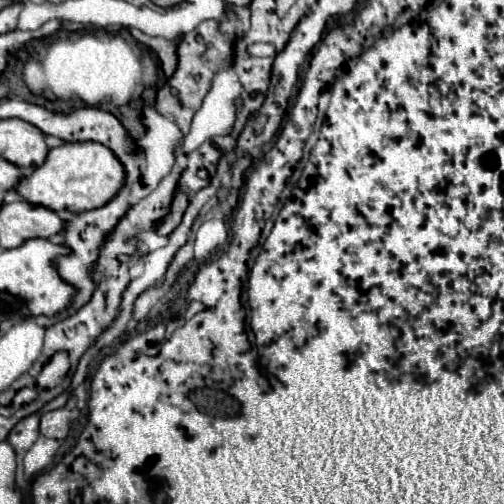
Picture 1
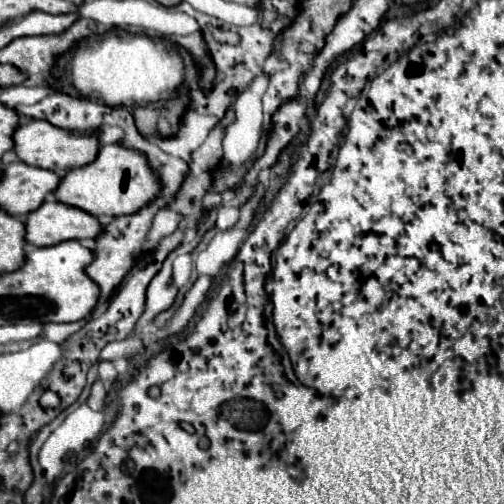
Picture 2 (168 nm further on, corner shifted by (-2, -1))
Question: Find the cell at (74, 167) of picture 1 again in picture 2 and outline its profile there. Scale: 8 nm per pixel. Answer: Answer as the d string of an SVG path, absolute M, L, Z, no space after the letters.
M103 145L97 159L83 169L73 169L63 177L55 197L61 203L79 207L91 215L133 215L161 193L161 183L145 153L123 145Z

